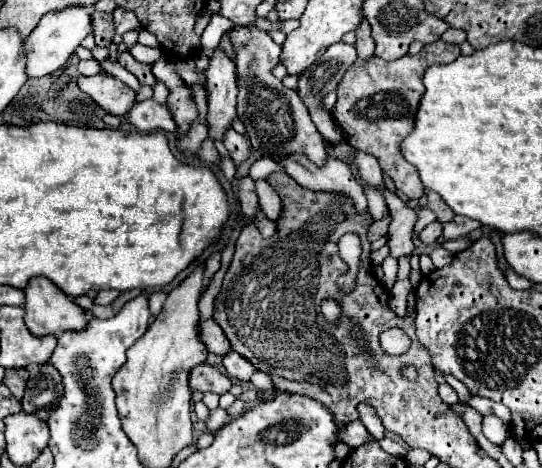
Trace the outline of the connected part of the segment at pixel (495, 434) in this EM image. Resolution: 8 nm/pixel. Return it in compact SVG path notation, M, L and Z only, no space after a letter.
M484 416L482 418L482 434L492 444L504 444L504 440L510 436L508 426L498 416Z

